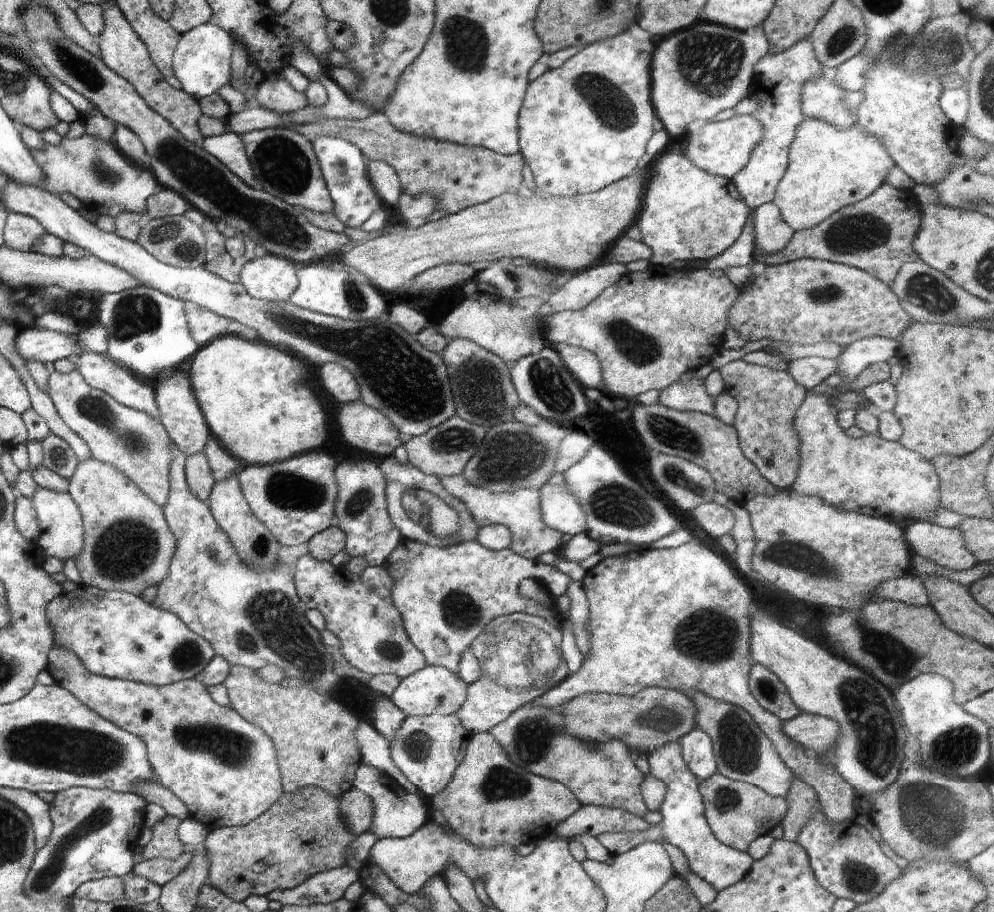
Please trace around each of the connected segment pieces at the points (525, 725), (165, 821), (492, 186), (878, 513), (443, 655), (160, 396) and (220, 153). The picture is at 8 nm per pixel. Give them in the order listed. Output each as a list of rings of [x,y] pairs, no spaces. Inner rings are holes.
[[[538,697],[514,710],[488,733],[516,766],[564,784],[582,805],[620,808],[640,818],[648,813],[640,788],[645,775],[634,764],[635,754],[620,740],[610,739],[601,745],[570,736],[564,728],[564,707],[548,708]]]
[[[166,815],[158,824],[155,824],[151,829],[153,836],[150,842],[142,848],[142,858],[153,859],[161,858],[168,860],[176,860],[178,856],[182,856],[185,848],[178,840],[178,826],[180,826],[178,818]]]
[[[372,114],[366,120],[318,118],[314,122],[302,122],[298,126],[282,126],[298,132],[308,142],[320,136],[342,138],[352,142],[366,160],[389,164],[398,175],[401,189],[408,194],[420,194],[426,190],[438,192],[438,209],[449,214],[488,202],[502,193],[517,193],[523,182],[525,158],[519,153],[498,154],[482,147],[463,147],[449,142],[438,142],[434,138],[420,138],[396,130],[386,115]]]
[[[886,360],[862,370],[854,382],[844,381],[824,393],[810,390],[805,394],[794,416],[794,430],[800,438],[800,468],[791,488],[802,496],[818,496],[840,510],[884,518],[892,523],[908,520],[930,523],[941,506],[939,478],[932,461],[877,434],[852,438],[838,424],[840,410],[834,406],[834,396],[860,392],[882,381],[890,381],[890,366]]]
[[[403,539],[382,566],[394,578],[392,604],[402,616],[408,638],[416,648],[420,649],[428,666],[441,666],[454,674],[458,674],[460,670],[462,654],[471,650],[472,644],[495,618],[514,613],[529,613],[544,619],[549,618],[546,608],[538,606],[534,600],[526,600],[520,596],[518,590],[522,580],[540,581],[555,598],[566,594],[570,584],[570,577],[556,567],[524,558],[512,552],[510,548],[492,550],[472,540],[466,540],[462,544],[455,542],[452,546],[438,548],[438,546],[426,546],[421,542]]]
[[[174,374],[174,376],[168,376],[166,378],[160,376],[154,383],[154,396],[157,404],[160,420],[170,437],[173,444],[176,444],[176,448],[184,454],[184,456],[192,456],[192,454],[198,454],[203,452],[206,442],[208,442],[208,428],[204,424],[204,418],[200,414],[199,404],[192,392],[192,386],[190,386],[190,378],[182,376],[182,374]]]
[[[224,131],[216,136],[202,136],[200,144],[206,152],[220,160],[234,176],[238,176],[246,186],[258,186],[241,136]]]

